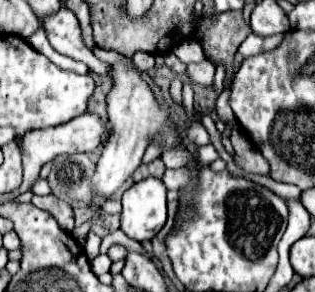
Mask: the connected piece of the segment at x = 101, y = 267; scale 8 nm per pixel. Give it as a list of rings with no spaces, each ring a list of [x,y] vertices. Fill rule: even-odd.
[[[100,254],[94,261],[90,261],[91,269],[96,275],[109,272],[111,264],[112,262],[107,254]]]

